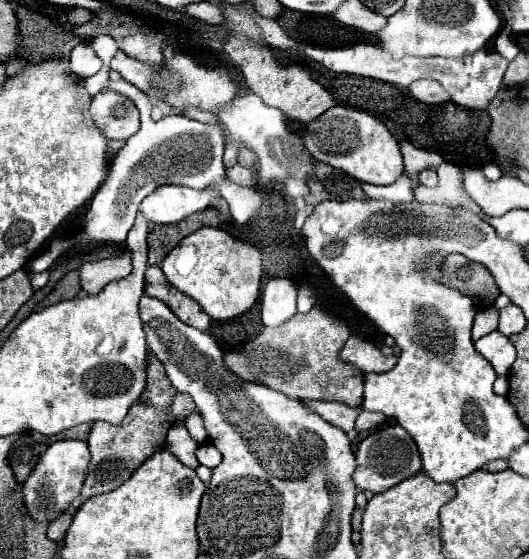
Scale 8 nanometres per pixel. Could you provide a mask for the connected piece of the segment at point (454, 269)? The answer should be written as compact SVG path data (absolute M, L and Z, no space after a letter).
M449 254L443 260L441 282L473 298L479 310L489 308L491 302L499 296L499 288L495 286L495 280L491 278L489 270L485 270L483 264L467 260L461 254Z

